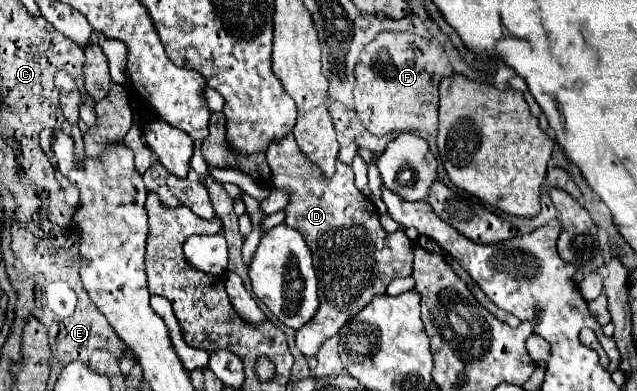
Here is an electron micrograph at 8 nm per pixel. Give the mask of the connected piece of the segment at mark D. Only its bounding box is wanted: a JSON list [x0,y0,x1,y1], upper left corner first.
[265,133,413,357]

